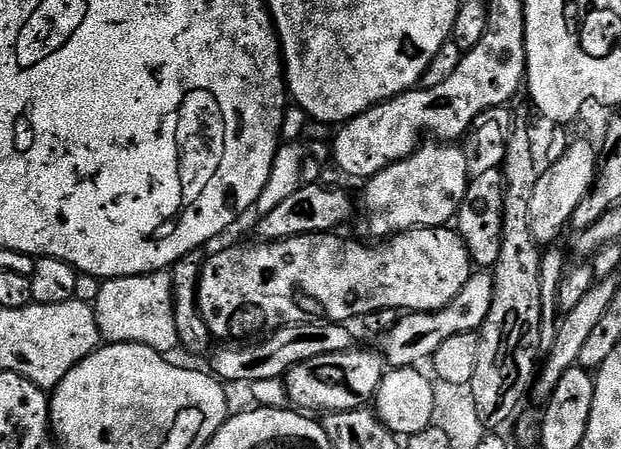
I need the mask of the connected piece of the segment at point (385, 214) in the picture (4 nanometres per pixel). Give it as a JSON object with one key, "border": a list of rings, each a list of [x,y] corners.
{"border":[[[423,144],[415,149],[411,157],[397,161],[395,165],[387,167],[383,173],[378,173],[365,182],[362,201],[366,209],[368,231],[372,236],[389,239],[396,233],[405,233],[406,230],[415,227],[442,227],[457,218],[458,208],[462,206],[462,200],[466,197],[472,180],[469,173],[469,161],[457,144],[430,144],[434,145]]]}

